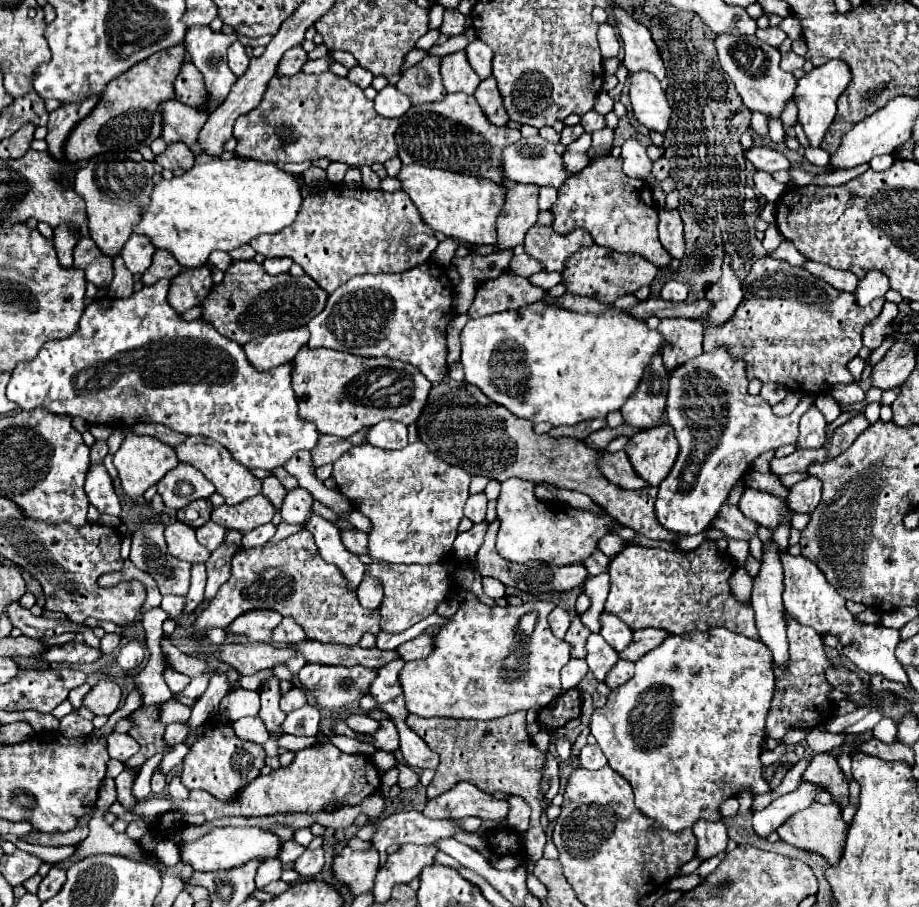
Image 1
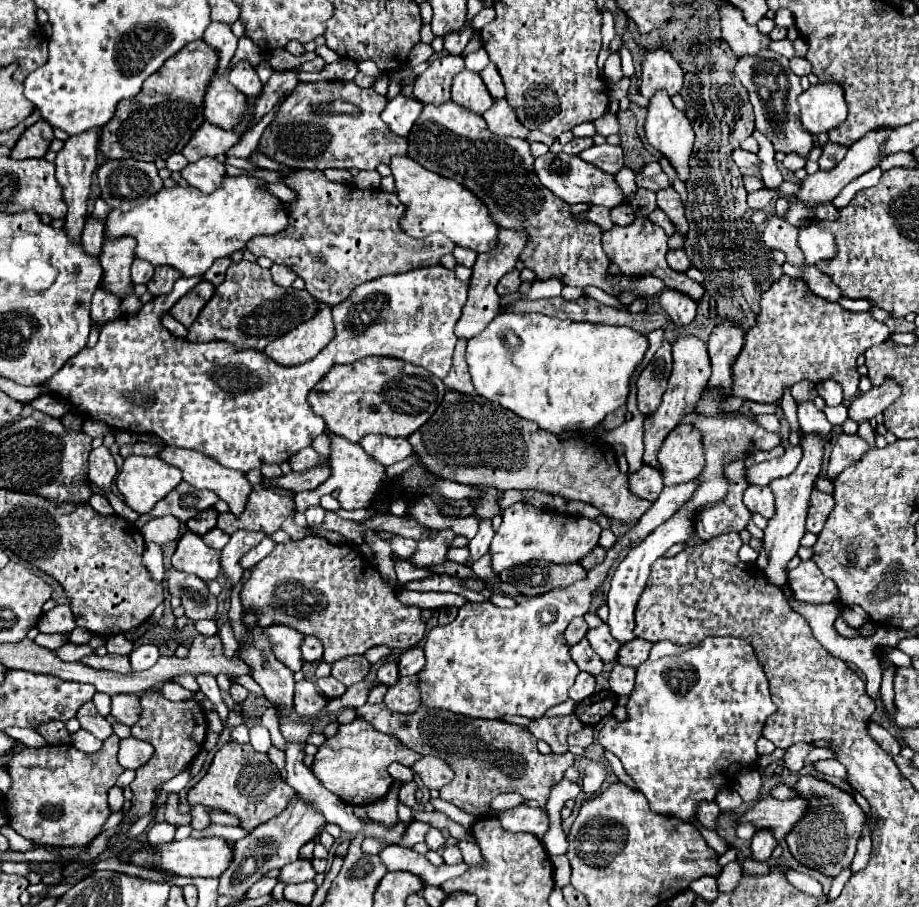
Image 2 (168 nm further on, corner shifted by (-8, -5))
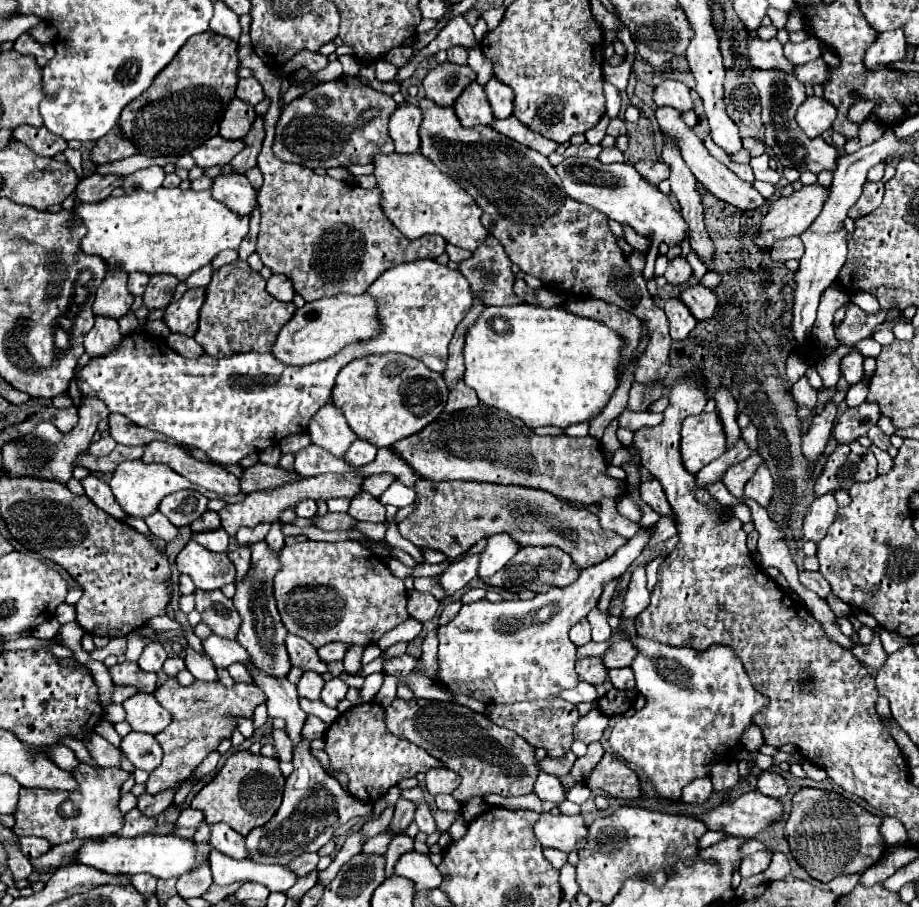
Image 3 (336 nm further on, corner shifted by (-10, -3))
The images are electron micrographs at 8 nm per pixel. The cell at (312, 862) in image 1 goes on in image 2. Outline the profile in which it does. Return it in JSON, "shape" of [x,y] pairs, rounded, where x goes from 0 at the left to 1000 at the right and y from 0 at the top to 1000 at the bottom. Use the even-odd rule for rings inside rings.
{"shape":[[[316,950],[311,953],[305,964],[303,964],[303,972],[307,975],[324,975],[324,972],[335,972],[335,970],[342,970],[344,961],[339,957],[337,950]]]}

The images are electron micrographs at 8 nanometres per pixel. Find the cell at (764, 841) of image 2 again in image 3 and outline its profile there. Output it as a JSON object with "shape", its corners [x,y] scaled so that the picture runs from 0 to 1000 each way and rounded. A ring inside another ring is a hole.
{"shape":[[[827,937],[827,939],[820,939],[812,946],[807,946],[807,953],[805,953],[805,964],[807,966],[820,966],[820,964],[827,964],[836,957],[840,948],[840,937]]]}

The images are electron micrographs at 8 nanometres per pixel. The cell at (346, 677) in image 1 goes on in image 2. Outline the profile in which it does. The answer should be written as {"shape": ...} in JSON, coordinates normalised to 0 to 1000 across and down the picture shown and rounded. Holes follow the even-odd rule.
{"shape":[[[348,748],[346,750],[346,759],[348,759],[348,763],[357,770],[357,772],[361,772],[361,770],[370,770],[374,763],[376,763],[376,756],[372,756],[366,748]]]}

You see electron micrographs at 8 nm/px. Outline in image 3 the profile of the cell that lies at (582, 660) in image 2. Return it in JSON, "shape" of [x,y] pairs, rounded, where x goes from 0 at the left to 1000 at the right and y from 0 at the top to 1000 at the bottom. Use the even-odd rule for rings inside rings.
{"shape":[[[651,723],[644,725],[635,725],[635,728],[627,728],[627,743],[631,745],[631,750],[638,750],[642,754],[655,754],[659,750],[659,736],[655,732],[655,728]]]}

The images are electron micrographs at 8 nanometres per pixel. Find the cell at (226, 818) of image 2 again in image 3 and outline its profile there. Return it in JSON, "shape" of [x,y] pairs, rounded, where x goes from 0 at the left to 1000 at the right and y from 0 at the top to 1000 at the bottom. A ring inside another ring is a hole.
{"shape":[[[198,891],[196,900],[192,904],[192,911],[200,911],[200,913],[213,913],[222,906],[222,897],[211,893],[211,891]]]}

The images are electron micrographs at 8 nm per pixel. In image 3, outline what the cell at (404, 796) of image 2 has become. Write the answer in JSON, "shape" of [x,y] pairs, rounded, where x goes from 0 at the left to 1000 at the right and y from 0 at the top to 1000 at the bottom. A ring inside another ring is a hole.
{"shape":[[[435,880],[433,884],[431,884],[431,893],[429,893],[429,902],[427,902],[427,906],[424,906],[424,915],[429,917],[429,920],[433,920],[435,915],[442,915],[444,913],[444,908],[450,904],[450,893],[453,889],[450,889],[450,884],[446,884],[446,882],[442,882],[442,880]]]}

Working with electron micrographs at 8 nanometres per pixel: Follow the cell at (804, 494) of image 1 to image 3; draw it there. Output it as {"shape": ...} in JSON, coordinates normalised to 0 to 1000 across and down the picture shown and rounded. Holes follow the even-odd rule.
{"shape":[[[905,545],[890,547],[881,556],[881,560],[875,569],[875,593],[892,598],[899,591],[901,580],[905,578],[905,573],[910,569],[910,562],[912,562],[912,556]]]}

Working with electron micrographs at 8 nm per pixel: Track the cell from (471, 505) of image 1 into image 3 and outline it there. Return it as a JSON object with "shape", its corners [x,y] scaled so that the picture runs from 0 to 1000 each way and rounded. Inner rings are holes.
{"shape":[[[514,611],[505,617],[501,617],[498,622],[490,622],[483,633],[479,635],[479,646],[485,650],[485,655],[494,655],[496,650],[505,648],[520,631],[520,622],[522,622],[522,611]]]}

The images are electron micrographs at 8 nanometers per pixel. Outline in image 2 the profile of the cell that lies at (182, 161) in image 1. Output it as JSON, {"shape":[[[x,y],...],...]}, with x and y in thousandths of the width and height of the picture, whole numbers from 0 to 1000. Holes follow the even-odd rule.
{"shape":[[[218,174],[215,179],[205,181],[196,192],[207,205],[215,207],[222,214],[229,214],[242,205],[242,198],[246,194],[246,183],[233,174]]]}

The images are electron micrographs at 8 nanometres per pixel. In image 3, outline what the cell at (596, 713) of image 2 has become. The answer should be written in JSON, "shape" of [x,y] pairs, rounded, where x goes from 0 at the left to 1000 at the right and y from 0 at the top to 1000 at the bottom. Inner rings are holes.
{"shape":[[[666,759],[659,767],[651,770],[649,778],[659,789],[672,789],[672,787],[679,787],[688,778],[692,765],[694,765],[692,761],[670,761],[670,759]]]}

